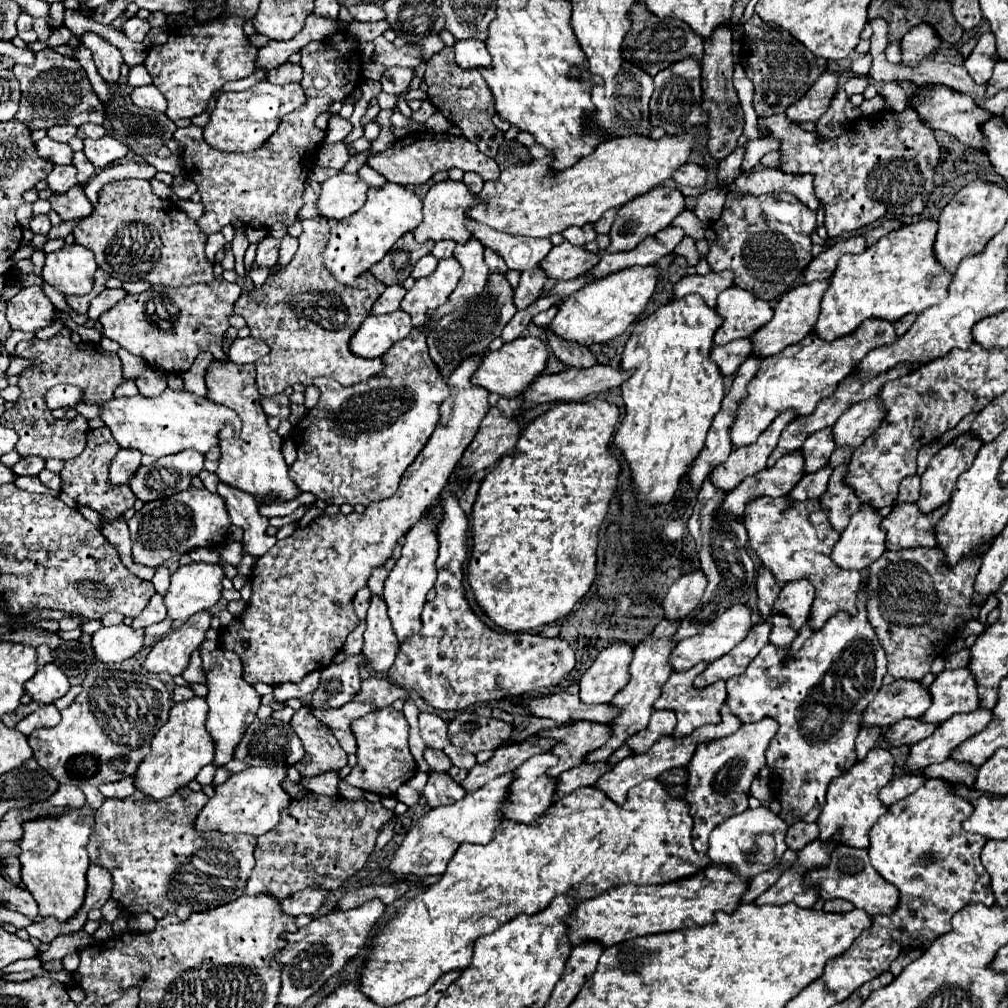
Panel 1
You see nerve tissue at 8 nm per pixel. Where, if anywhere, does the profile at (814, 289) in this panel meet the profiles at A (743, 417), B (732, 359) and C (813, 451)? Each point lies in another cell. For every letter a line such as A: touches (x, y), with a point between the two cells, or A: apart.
A: touches (788, 345)
B: touches (752, 345)
C: apart

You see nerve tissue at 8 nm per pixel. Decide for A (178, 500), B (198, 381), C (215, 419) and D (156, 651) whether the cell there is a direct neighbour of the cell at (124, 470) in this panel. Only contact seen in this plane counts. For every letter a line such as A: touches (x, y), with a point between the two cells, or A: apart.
A: apart
B: apart
C: touches (133, 448)
D: apart

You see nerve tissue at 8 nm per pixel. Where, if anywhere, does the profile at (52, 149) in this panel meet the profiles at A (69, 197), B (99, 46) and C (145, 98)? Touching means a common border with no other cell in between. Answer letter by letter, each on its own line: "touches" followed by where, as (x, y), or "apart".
A: apart
B: apart
C: apart

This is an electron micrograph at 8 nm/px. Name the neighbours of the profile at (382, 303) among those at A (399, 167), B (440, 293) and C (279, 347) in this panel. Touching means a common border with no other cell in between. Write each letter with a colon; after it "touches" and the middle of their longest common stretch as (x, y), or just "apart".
A: apart
B: touches (403, 298)
C: touches (376, 300)

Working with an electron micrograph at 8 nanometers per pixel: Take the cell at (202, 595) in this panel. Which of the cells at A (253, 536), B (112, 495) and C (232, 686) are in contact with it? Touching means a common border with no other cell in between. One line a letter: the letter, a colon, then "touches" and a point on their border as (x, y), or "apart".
A: apart
B: apart
C: apart

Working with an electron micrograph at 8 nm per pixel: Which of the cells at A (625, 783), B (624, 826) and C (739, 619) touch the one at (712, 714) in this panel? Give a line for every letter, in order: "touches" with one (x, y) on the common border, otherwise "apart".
A: touches (701, 724)
B: apart
C: touches (693, 666)

